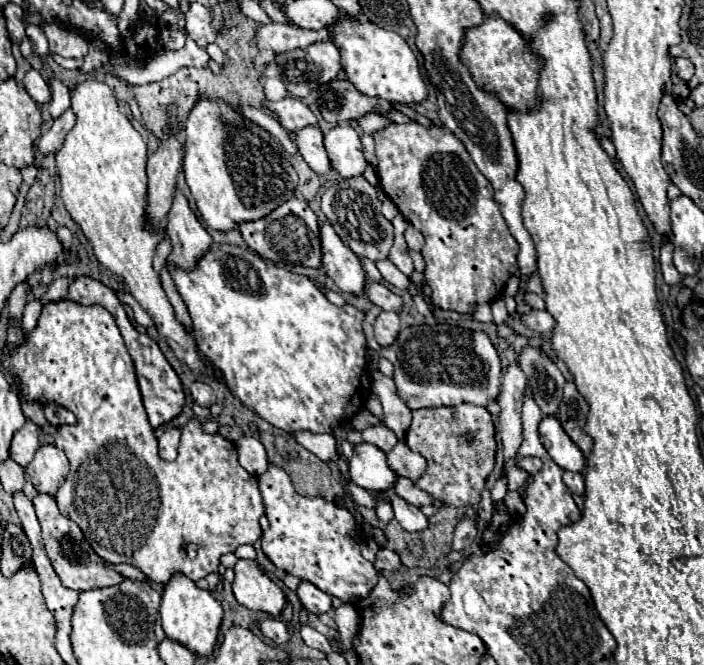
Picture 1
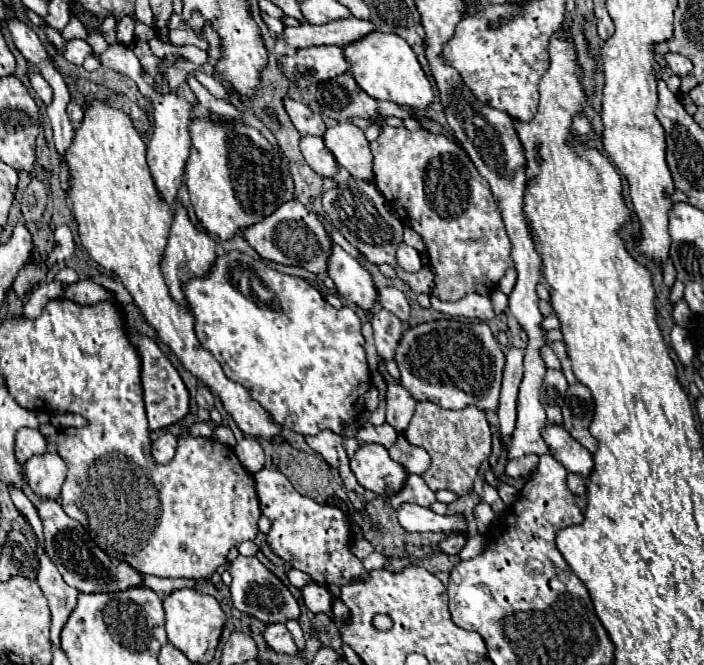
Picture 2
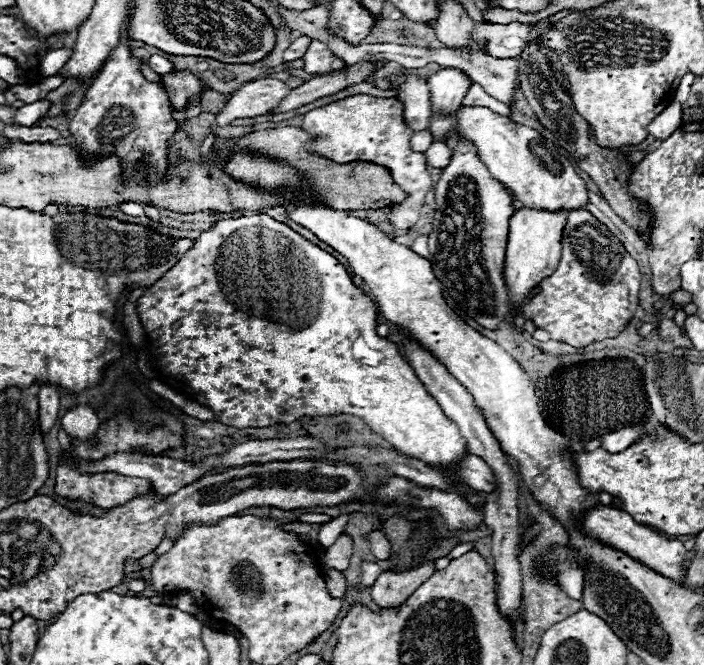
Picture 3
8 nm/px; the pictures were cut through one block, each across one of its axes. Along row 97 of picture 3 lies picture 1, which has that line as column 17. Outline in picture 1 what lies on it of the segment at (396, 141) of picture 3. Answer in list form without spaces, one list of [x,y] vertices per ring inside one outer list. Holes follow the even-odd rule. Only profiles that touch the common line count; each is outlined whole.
[[[60,300],[60,302],[46,304],[42,308],[42,314],[38,318],[38,324],[36,324],[34,332],[24,340],[24,344],[16,352],[12,352],[12,354],[6,350],[4,364],[10,368],[10,372],[14,376],[18,376],[22,380],[22,396],[26,400],[42,402],[42,398],[44,398],[44,402],[56,402],[56,404],[64,406],[66,410],[70,410],[78,418],[78,422],[73,426],[62,425],[57,427],[56,430],[56,446],[62,448],[64,454],[68,456],[70,472],[68,472],[64,484],[58,488],[54,498],[58,500],[56,504],[58,504],[60,512],[80,526],[80,530],[84,532],[84,538],[88,540],[88,544],[94,548],[94,552],[104,562],[110,562],[110,564],[120,564],[120,562],[132,564],[134,568],[142,570],[152,582],[160,582],[160,584],[166,584],[174,572],[182,572],[190,580],[196,582],[196,580],[208,576],[210,572],[218,572],[220,556],[222,554],[234,552],[242,544],[254,544],[262,536],[258,520],[264,514],[264,502],[262,502],[262,496],[260,496],[258,478],[248,474],[238,464],[236,448],[234,448],[234,444],[228,438],[224,438],[222,434],[208,434],[204,430],[202,422],[194,418],[182,427],[180,439],[182,445],[178,449],[178,458],[174,462],[166,462],[166,460],[160,458],[160,454],[158,454],[158,440],[156,440],[156,436],[152,436],[152,426],[148,422],[148,416],[146,416],[146,410],[142,398],[140,398],[140,390],[138,390],[132,358],[130,358],[130,354],[128,354],[128,350],[124,346],[124,340],[122,340],[122,334],[120,334],[116,322],[114,322],[114,316],[104,306],[98,306],[98,304],[96,306],[82,306],[82,304],[76,304],[72,300]]]

